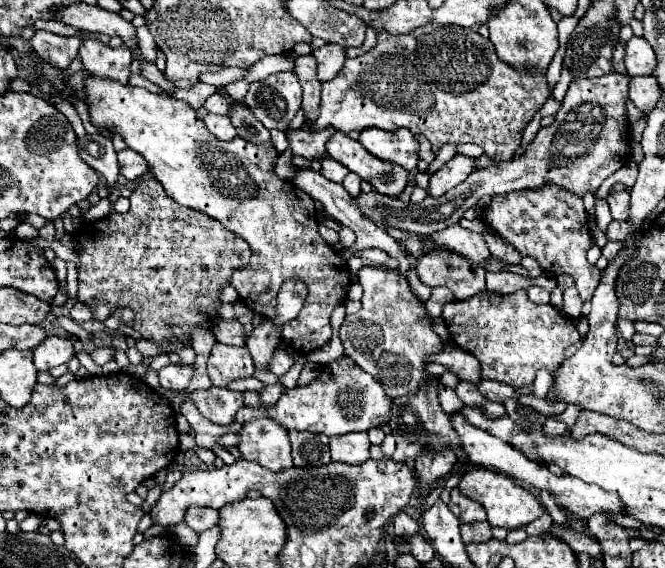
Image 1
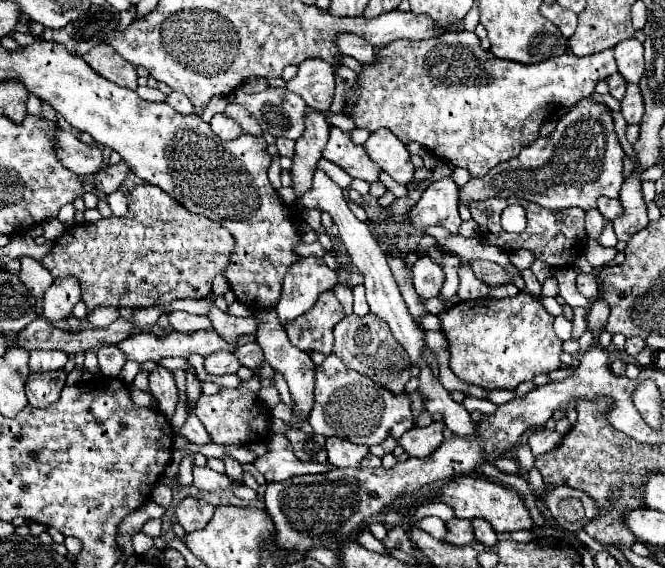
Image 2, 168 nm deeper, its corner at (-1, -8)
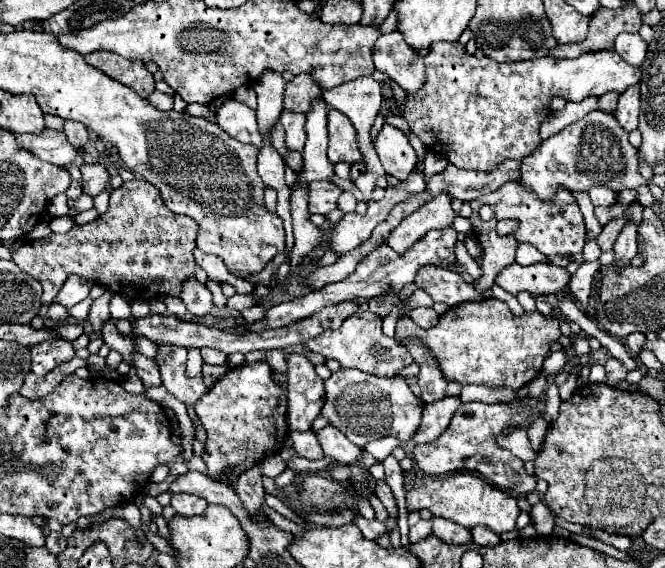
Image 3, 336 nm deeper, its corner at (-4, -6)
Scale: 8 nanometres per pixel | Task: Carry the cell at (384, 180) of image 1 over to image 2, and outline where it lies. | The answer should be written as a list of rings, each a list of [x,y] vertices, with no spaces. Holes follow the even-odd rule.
[[[331,127],[329,143],[323,149],[323,159],[339,165],[355,179],[365,179],[369,183],[379,179],[379,167],[369,159],[363,145],[355,145],[351,141],[351,133],[341,131],[339,127]]]

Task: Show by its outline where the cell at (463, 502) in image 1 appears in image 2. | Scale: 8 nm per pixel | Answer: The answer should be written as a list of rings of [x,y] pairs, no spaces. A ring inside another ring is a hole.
[[[473,519],[473,531],[475,531],[475,539],[483,545],[489,545],[493,547],[497,543],[497,533],[491,529],[491,525],[483,519]]]

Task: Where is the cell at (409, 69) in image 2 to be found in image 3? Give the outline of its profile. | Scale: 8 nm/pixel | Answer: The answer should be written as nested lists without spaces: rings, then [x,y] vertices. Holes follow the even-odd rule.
[[[438,41],[438,43],[434,43],[428,51],[422,51],[422,59],[424,59],[424,65],[426,65],[426,81],[424,81],[422,89],[418,89],[418,91],[414,91],[414,93],[406,93],[406,99],[404,99],[404,101],[398,101],[394,95],[392,95],[390,99],[384,97],[380,115],[382,115],[382,117],[388,117],[388,115],[396,115],[396,113],[400,111],[400,117],[406,119],[410,131],[412,131],[414,135],[418,135],[418,137],[422,139],[422,143],[424,143],[430,151],[434,151],[434,153],[446,157],[452,165],[456,165],[456,167],[460,167],[460,169],[486,171],[486,173],[488,173],[488,171],[494,171],[494,169],[496,169],[498,165],[502,165],[506,159],[522,159],[524,155],[532,153],[532,151],[538,147],[538,143],[542,141],[538,129],[540,129],[540,123],[552,113],[552,109],[550,109],[550,101],[552,101],[554,97],[562,97],[562,99],[566,99],[566,101],[574,101],[574,103],[578,103],[578,101],[582,101],[582,99],[586,99],[586,95],[596,95],[596,97],[600,97],[600,95],[604,95],[606,91],[620,91],[620,93],[622,93],[626,87],[630,87],[630,85],[638,85],[638,83],[640,83],[640,69],[628,65],[620,55],[616,55],[616,51],[598,51],[598,53],[588,53],[588,55],[582,55],[582,57],[576,57],[576,59],[542,57],[542,59],[534,59],[534,61],[498,63],[498,61],[494,61],[494,59],[490,59],[490,57],[482,57],[482,59],[478,59],[476,55],[468,53],[466,47],[464,47],[460,41]]]

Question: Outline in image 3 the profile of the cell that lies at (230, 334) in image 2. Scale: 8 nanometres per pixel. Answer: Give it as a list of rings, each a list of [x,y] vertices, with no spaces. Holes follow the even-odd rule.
[[[188,279],[188,283],[184,285],[184,291],[180,293],[180,299],[188,307],[188,311],[198,317],[204,317],[210,313],[210,309],[216,309],[216,305],[212,303],[210,289],[198,283],[196,279]]]

